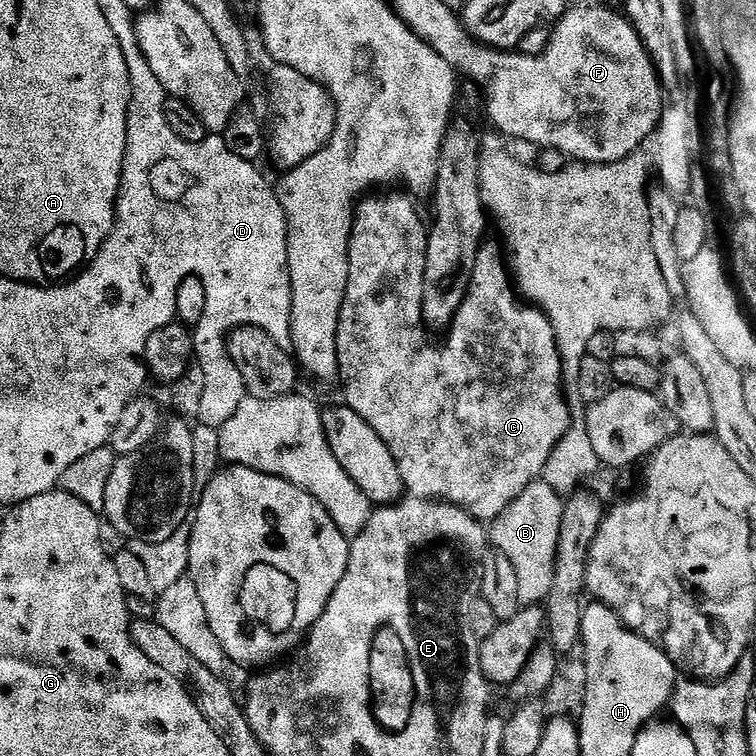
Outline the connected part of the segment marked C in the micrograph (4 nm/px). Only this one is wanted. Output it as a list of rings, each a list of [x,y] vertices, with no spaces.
[[[384,190],[379,194],[365,195],[354,212],[352,237],[348,239],[348,285],[336,331],[336,349],[340,363],[338,380],[339,383],[344,383],[343,403],[350,410],[354,410],[358,418],[366,418],[366,422],[374,426],[378,438],[386,442],[390,454],[394,454],[394,462],[398,462],[398,474],[402,474],[405,489],[411,495],[423,500],[443,500],[445,504],[453,504],[466,510],[475,520],[493,522],[528,486],[543,477],[546,462],[550,462],[550,454],[554,454],[554,448],[558,446],[558,442],[562,442],[566,430],[572,425],[572,410],[568,407],[566,399],[564,367],[560,361],[556,331],[544,312],[518,299],[509,265],[502,255],[501,245],[484,242],[481,243],[480,252],[476,255],[472,282],[468,286],[468,296],[464,300],[464,306],[453,318],[452,327],[447,329],[445,336],[448,337],[445,338],[444,344],[435,344],[428,337],[430,332],[422,314],[424,259],[428,245],[426,220],[416,213],[415,202],[417,201],[411,195],[396,191],[400,190]]]

